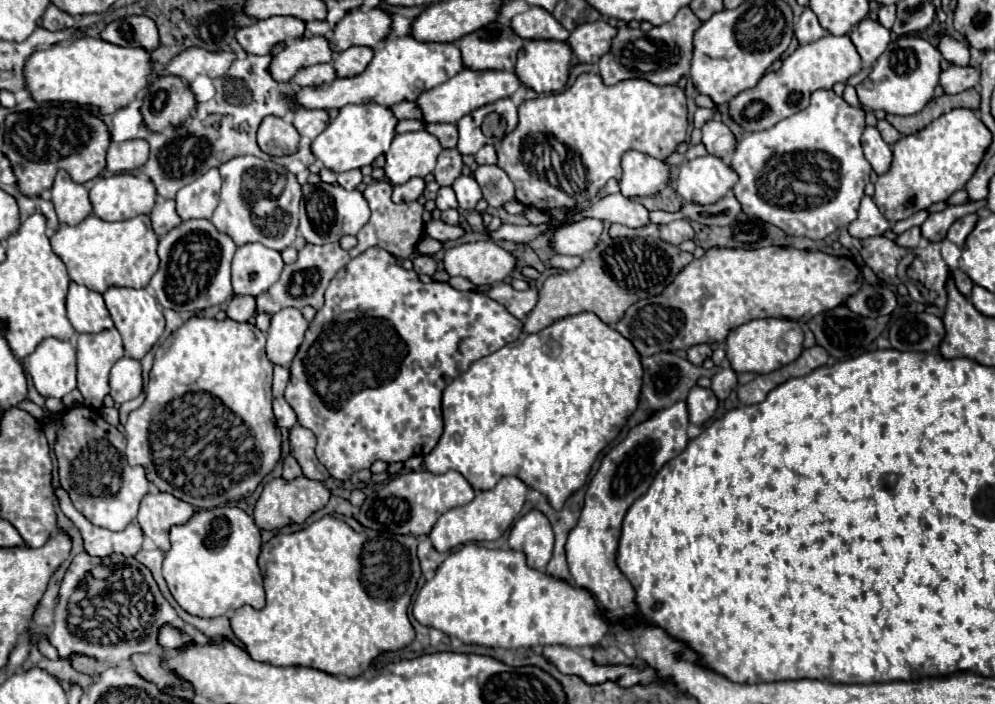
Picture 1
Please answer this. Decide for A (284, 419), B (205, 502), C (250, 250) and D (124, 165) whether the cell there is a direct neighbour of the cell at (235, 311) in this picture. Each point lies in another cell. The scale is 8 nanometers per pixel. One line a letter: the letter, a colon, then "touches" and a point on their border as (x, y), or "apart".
A: apart
B: touches (237, 321)
C: touches (243, 295)
D: apart

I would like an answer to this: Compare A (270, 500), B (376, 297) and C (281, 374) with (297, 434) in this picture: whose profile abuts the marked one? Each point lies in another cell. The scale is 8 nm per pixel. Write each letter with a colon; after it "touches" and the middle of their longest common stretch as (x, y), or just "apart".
A: touches (313, 479)
B: touches (315, 447)
C: apart

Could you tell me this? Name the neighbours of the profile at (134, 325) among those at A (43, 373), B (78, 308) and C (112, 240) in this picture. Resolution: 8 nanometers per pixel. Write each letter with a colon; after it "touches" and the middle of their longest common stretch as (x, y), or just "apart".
A: apart
B: touches (108, 310)
C: touches (124, 286)

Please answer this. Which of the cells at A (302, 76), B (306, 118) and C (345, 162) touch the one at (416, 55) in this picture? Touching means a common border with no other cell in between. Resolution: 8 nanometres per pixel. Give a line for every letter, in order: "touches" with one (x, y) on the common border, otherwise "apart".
A: touches (319, 85)
B: touches (312, 108)
C: touches (366, 103)

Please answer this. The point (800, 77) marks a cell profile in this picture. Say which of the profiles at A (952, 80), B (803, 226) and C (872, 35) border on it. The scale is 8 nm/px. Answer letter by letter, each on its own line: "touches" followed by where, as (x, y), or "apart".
A: apart
B: touches (790, 115)
C: touches (856, 50)

